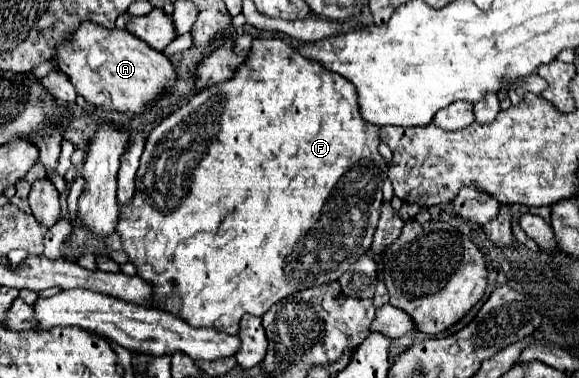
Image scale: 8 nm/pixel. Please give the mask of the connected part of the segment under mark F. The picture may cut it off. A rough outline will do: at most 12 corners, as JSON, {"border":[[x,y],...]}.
{"border":[[282,39],[154,125],[122,247],[236,335],[370,249],[390,163]]}

